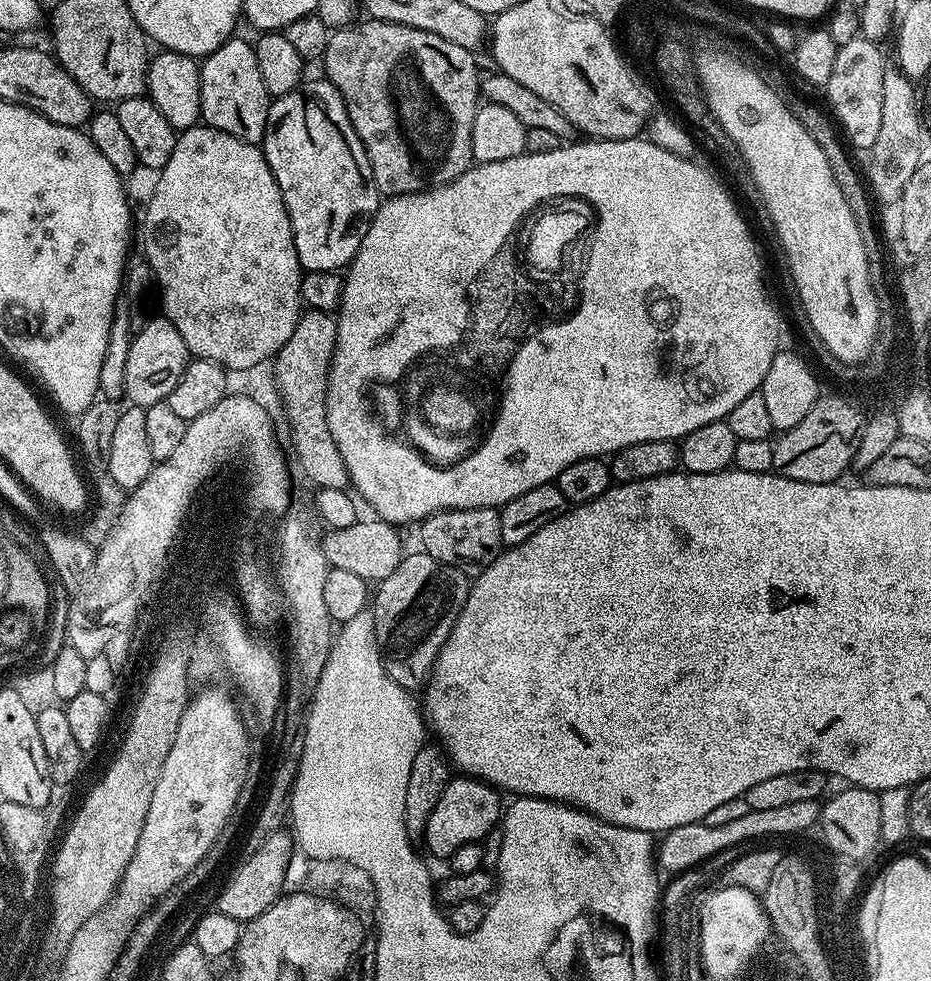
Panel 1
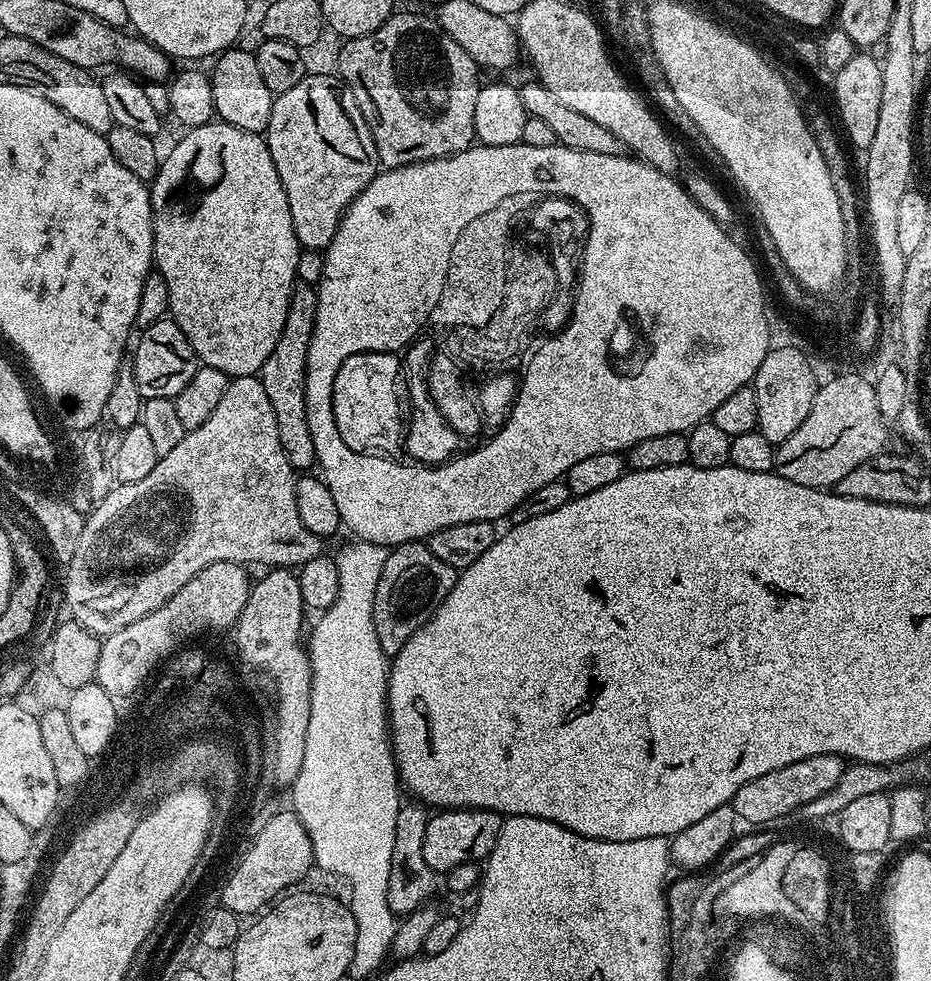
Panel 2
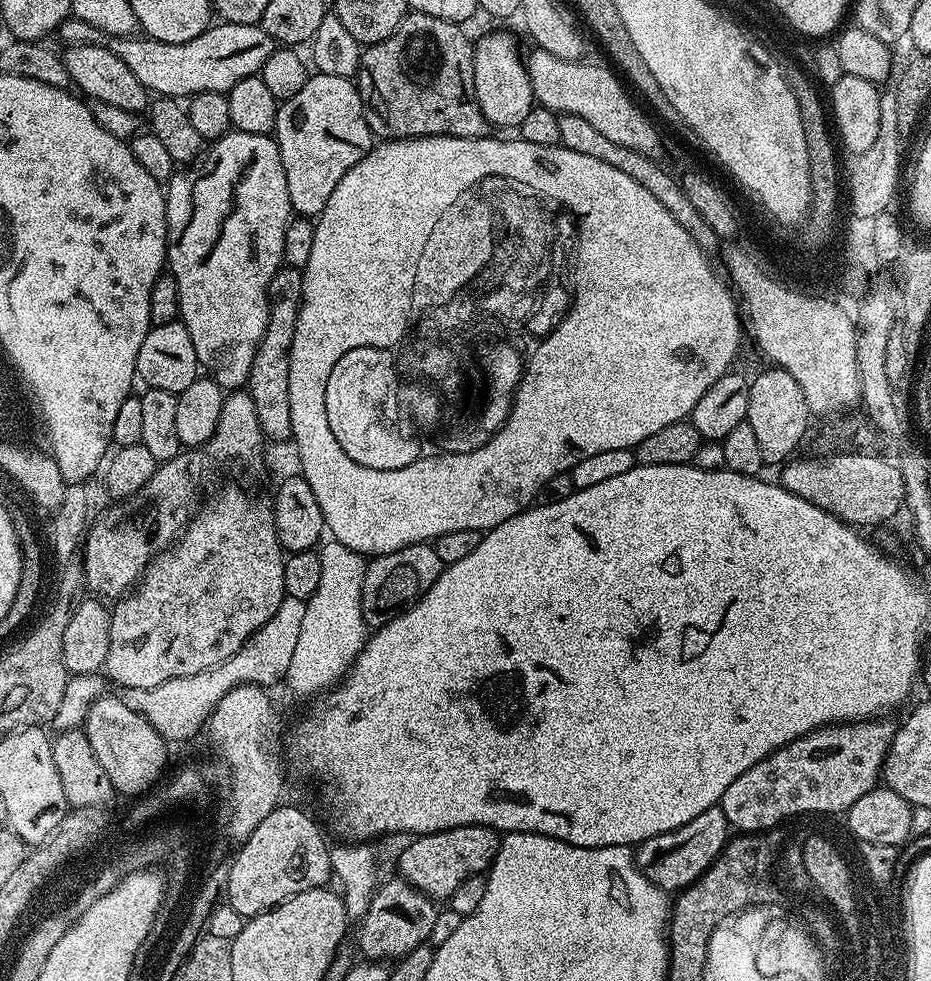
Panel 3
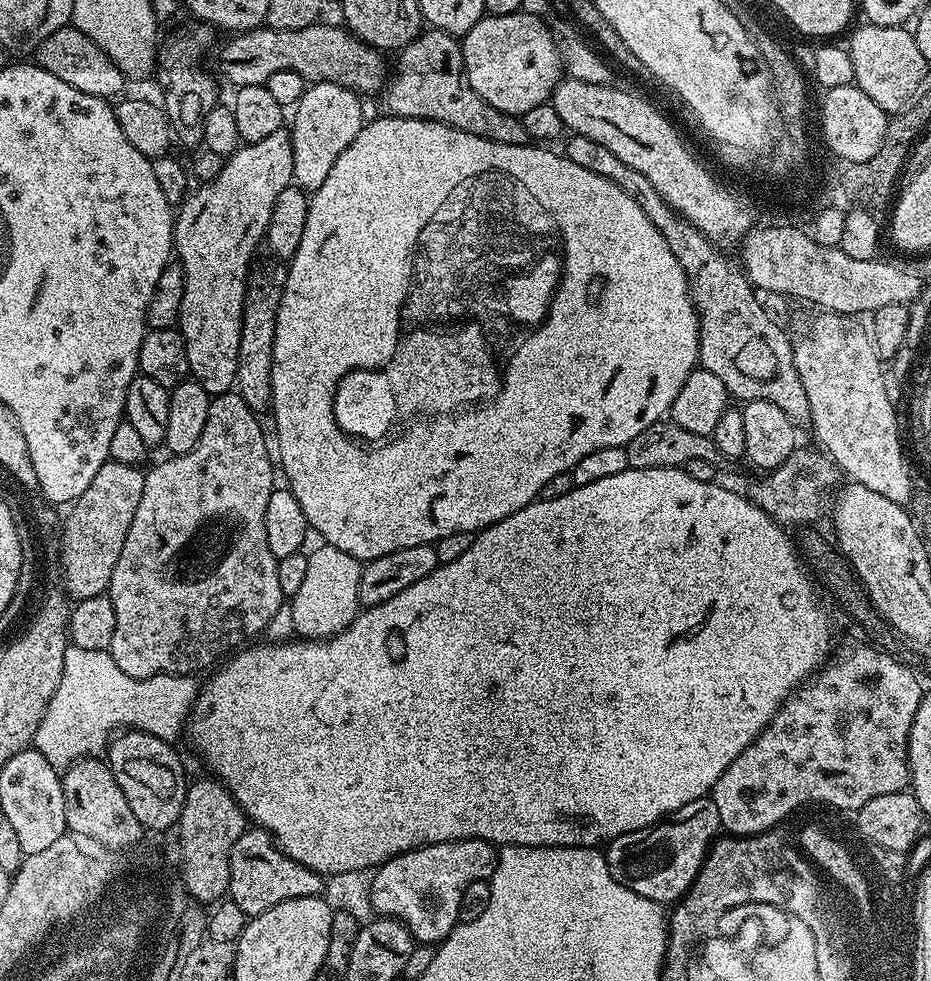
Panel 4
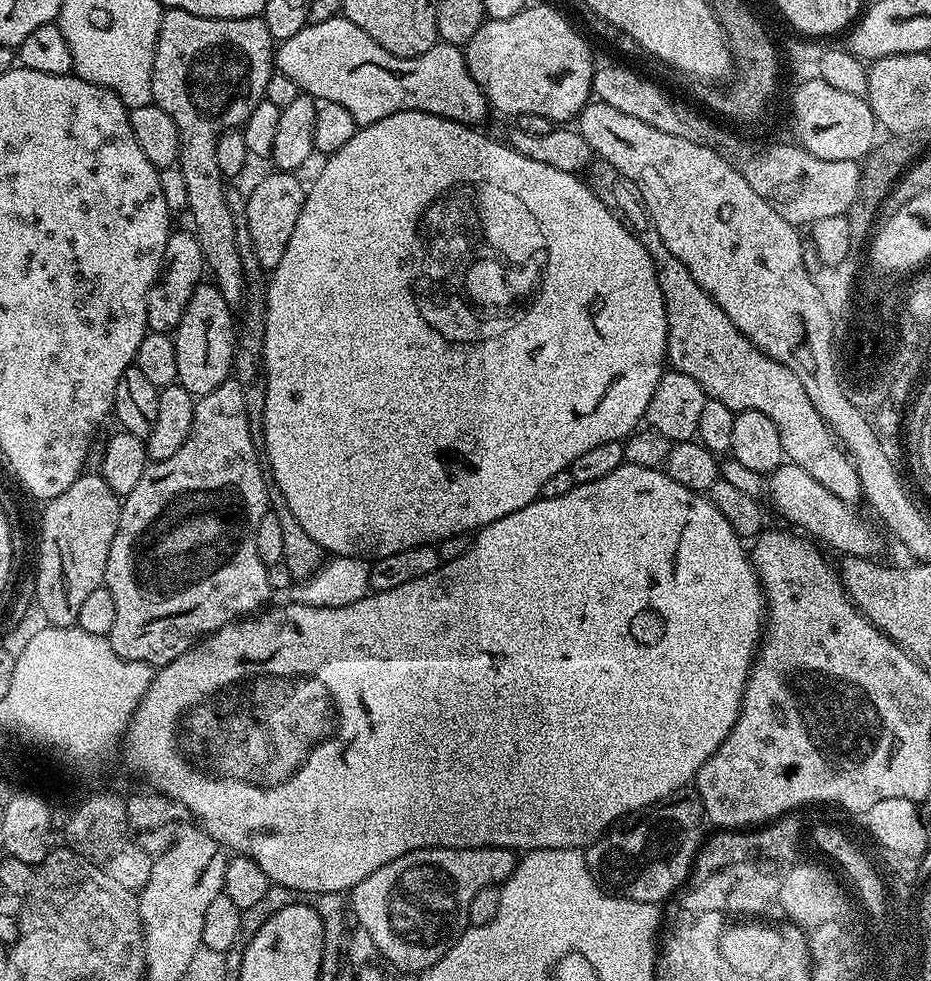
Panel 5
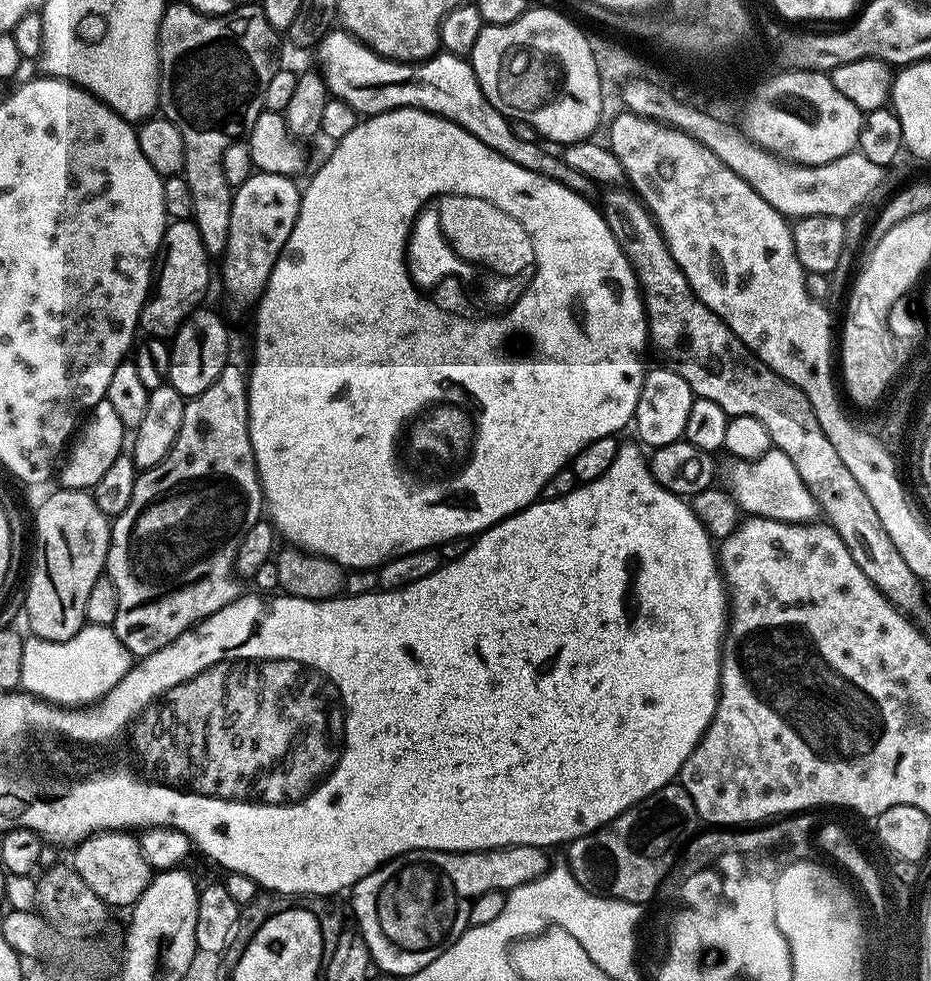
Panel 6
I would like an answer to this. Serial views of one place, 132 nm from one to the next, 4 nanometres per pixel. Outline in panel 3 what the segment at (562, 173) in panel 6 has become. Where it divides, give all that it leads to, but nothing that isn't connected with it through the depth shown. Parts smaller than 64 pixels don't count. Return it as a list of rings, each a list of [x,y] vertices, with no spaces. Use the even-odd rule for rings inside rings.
[[[216,22],[198,34],[198,38],[190,38],[190,42],[171,44],[133,34],[109,39],[106,47],[126,62],[134,78],[138,78],[149,93],[157,97],[191,98],[197,92],[227,94],[242,78],[257,75],[278,45],[259,24]]]

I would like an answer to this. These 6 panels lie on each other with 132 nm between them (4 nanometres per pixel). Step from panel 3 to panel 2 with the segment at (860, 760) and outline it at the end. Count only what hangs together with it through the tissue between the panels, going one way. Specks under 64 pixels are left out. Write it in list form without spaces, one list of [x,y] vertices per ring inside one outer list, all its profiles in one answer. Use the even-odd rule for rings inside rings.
[[[818,754],[814,758],[802,758],[802,762],[790,762],[790,766],[782,766],[782,770],[770,770],[770,774],[762,774],[762,778],[754,778],[754,782],[746,782],[738,794],[734,794],[731,806],[737,817],[748,824],[768,824],[780,822],[783,816],[799,813],[806,802],[814,802],[818,794],[826,794],[842,778],[846,764],[839,756]]]

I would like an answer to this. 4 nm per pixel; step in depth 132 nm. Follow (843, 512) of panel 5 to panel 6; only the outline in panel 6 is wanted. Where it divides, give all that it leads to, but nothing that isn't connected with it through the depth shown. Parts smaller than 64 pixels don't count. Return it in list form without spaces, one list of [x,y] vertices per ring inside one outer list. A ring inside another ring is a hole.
[[[773,447],[753,460],[733,459],[731,463],[726,488],[741,513],[791,524],[803,524],[817,519],[818,509],[810,490],[804,485],[802,478],[798,478],[794,462],[790,462],[790,458],[782,454],[782,450]]]

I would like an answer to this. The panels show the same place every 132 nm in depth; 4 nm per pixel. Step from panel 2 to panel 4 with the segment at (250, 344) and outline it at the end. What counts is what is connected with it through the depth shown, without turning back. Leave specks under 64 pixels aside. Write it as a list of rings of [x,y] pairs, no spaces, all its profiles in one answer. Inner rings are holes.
[[[287,127],[274,130],[262,142],[244,144],[227,157],[221,172],[201,183],[200,189],[189,191],[174,216],[174,252],[184,271],[184,293],[178,331],[186,342],[186,358],[191,379],[197,380],[211,397],[231,392],[236,387],[238,370],[238,338],[244,299],[248,293],[248,273],[254,263],[252,255],[267,237],[274,202],[278,194],[293,183],[294,154],[292,133]]]

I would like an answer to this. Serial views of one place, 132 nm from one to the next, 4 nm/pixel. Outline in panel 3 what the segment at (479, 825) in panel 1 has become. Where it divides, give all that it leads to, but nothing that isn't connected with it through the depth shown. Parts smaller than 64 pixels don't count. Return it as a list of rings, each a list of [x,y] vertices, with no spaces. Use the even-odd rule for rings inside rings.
[[[475,824],[474,826],[458,826],[454,830],[442,830],[409,839],[407,841],[409,844],[400,852],[399,875],[413,884],[422,894],[429,896],[433,902],[447,902],[454,894],[454,890],[458,890],[462,882],[466,882],[466,878],[487,873],[492,866],[492,859],[498,854],[500,838],[501,833],[495,828]]]

